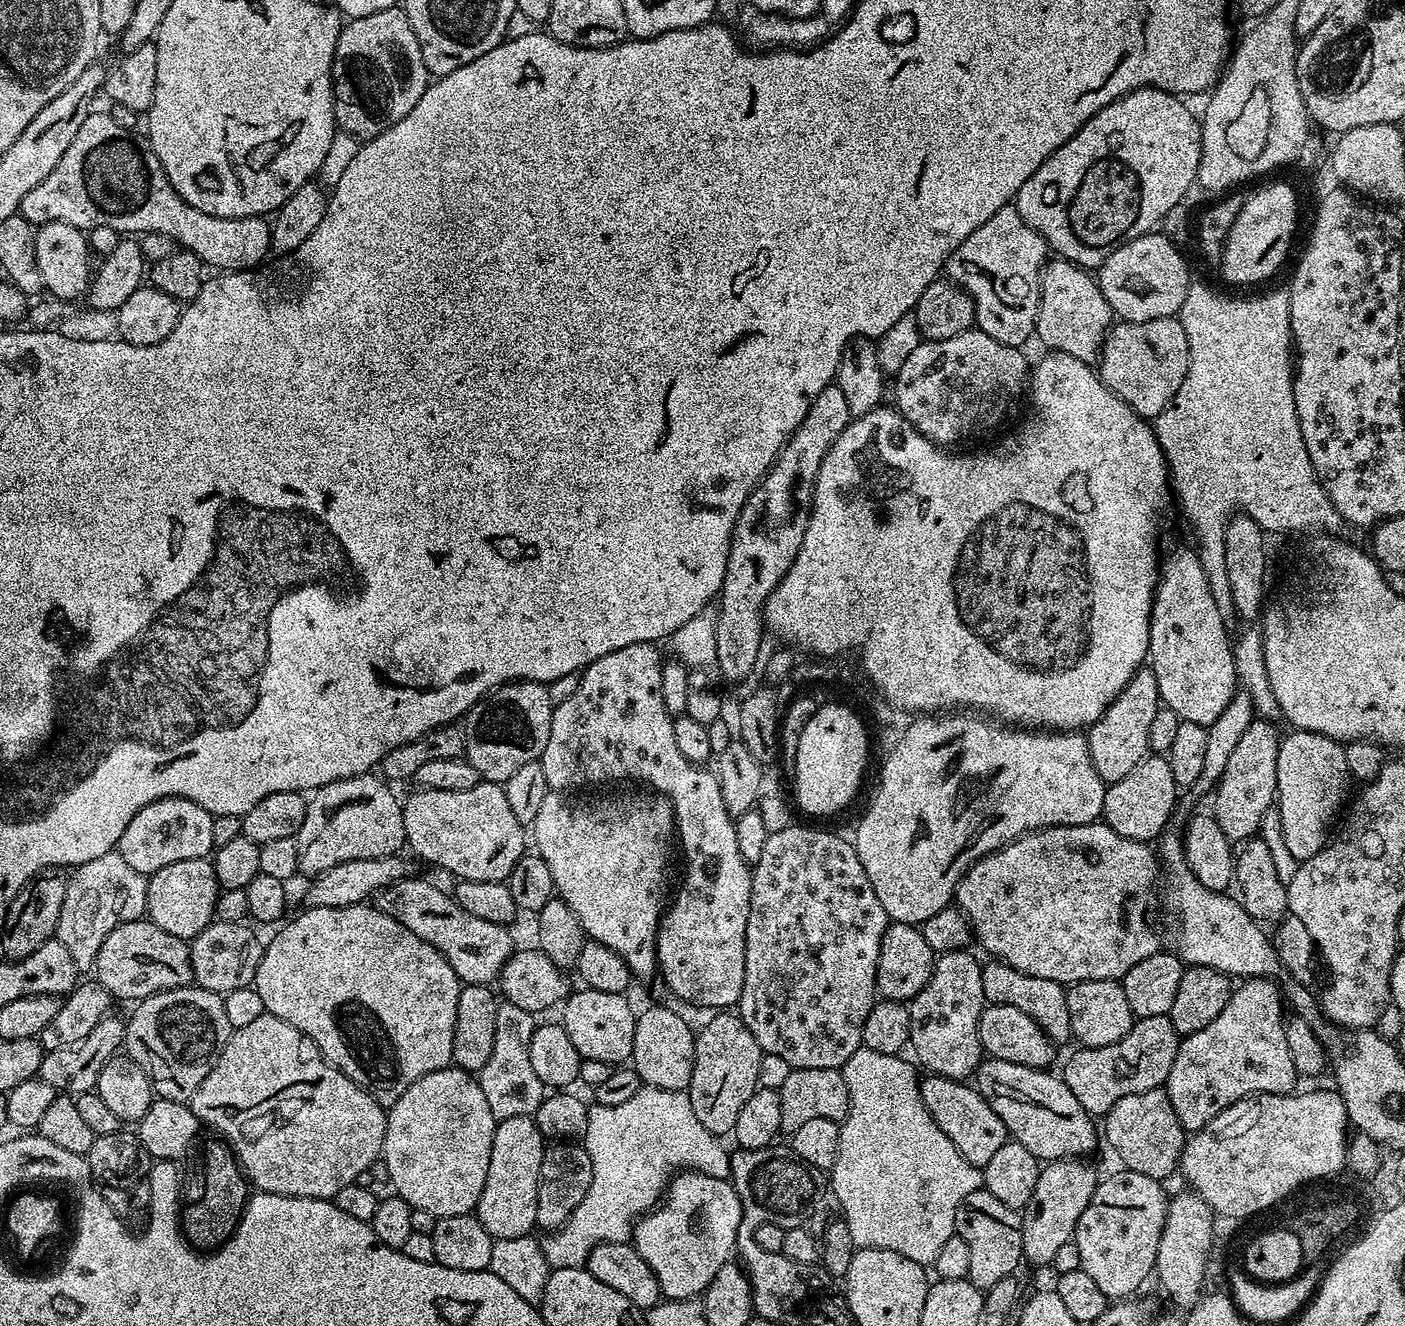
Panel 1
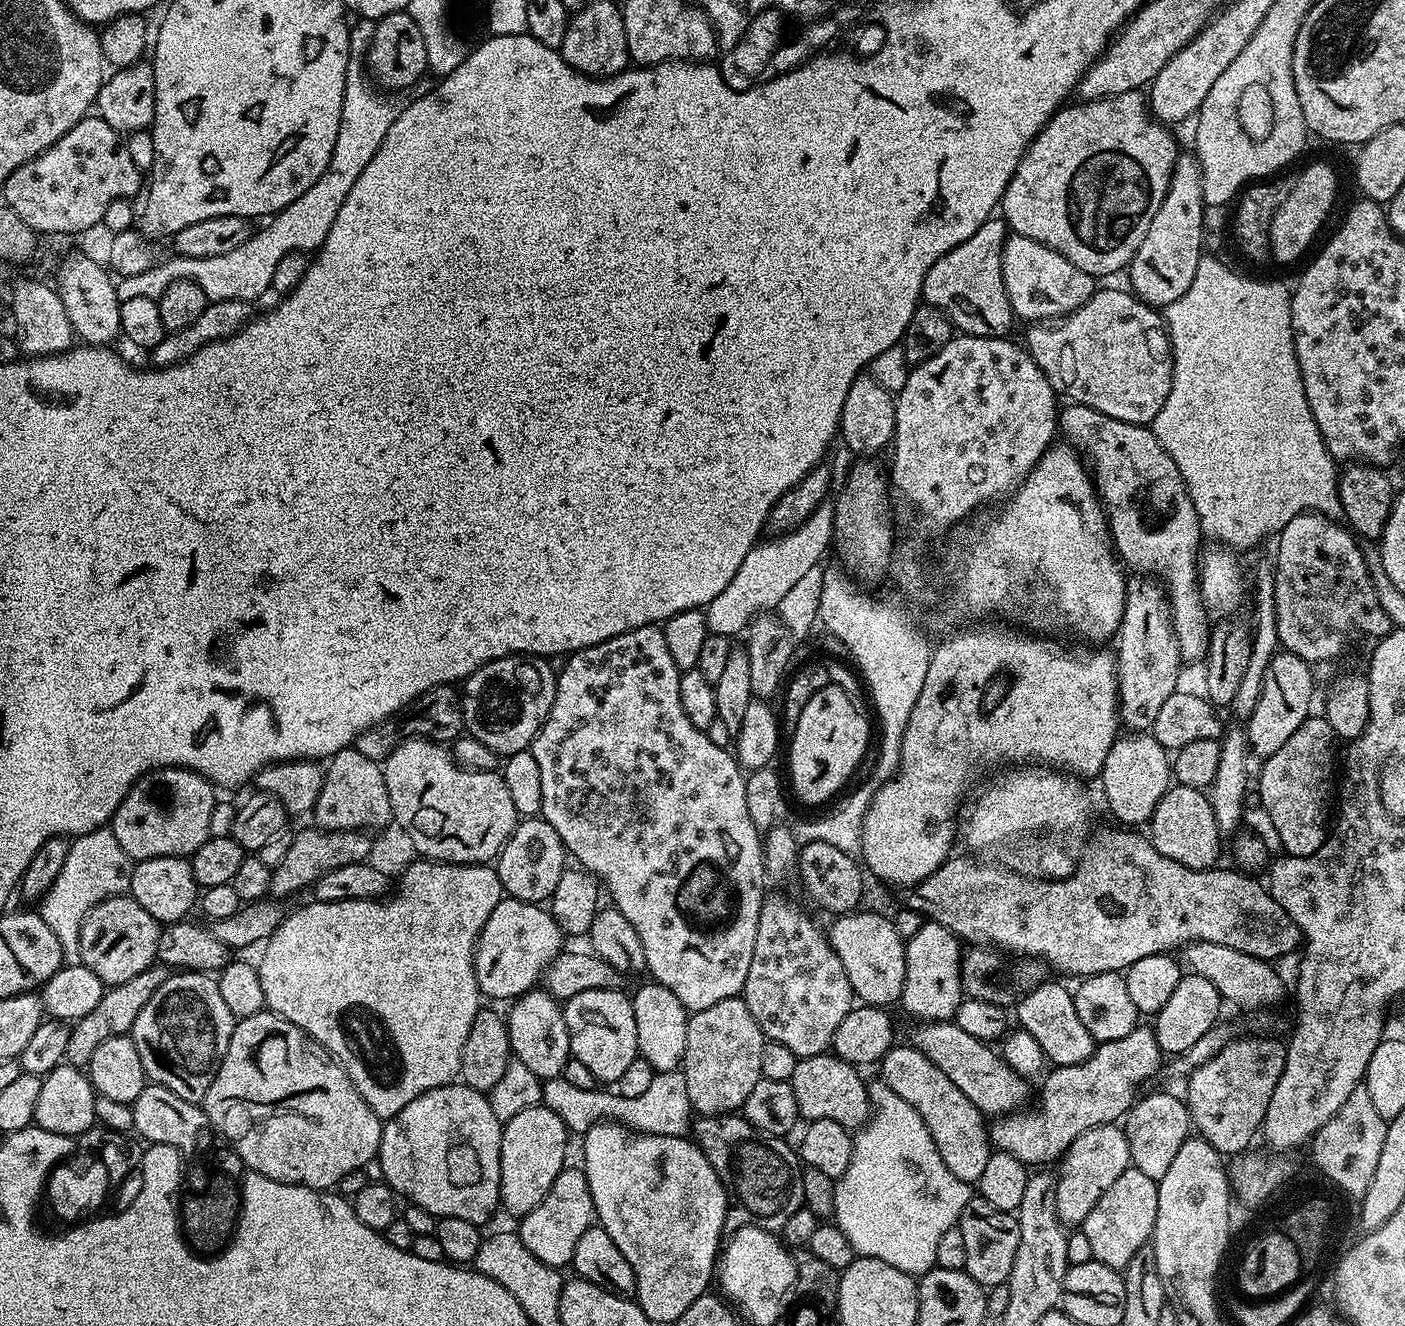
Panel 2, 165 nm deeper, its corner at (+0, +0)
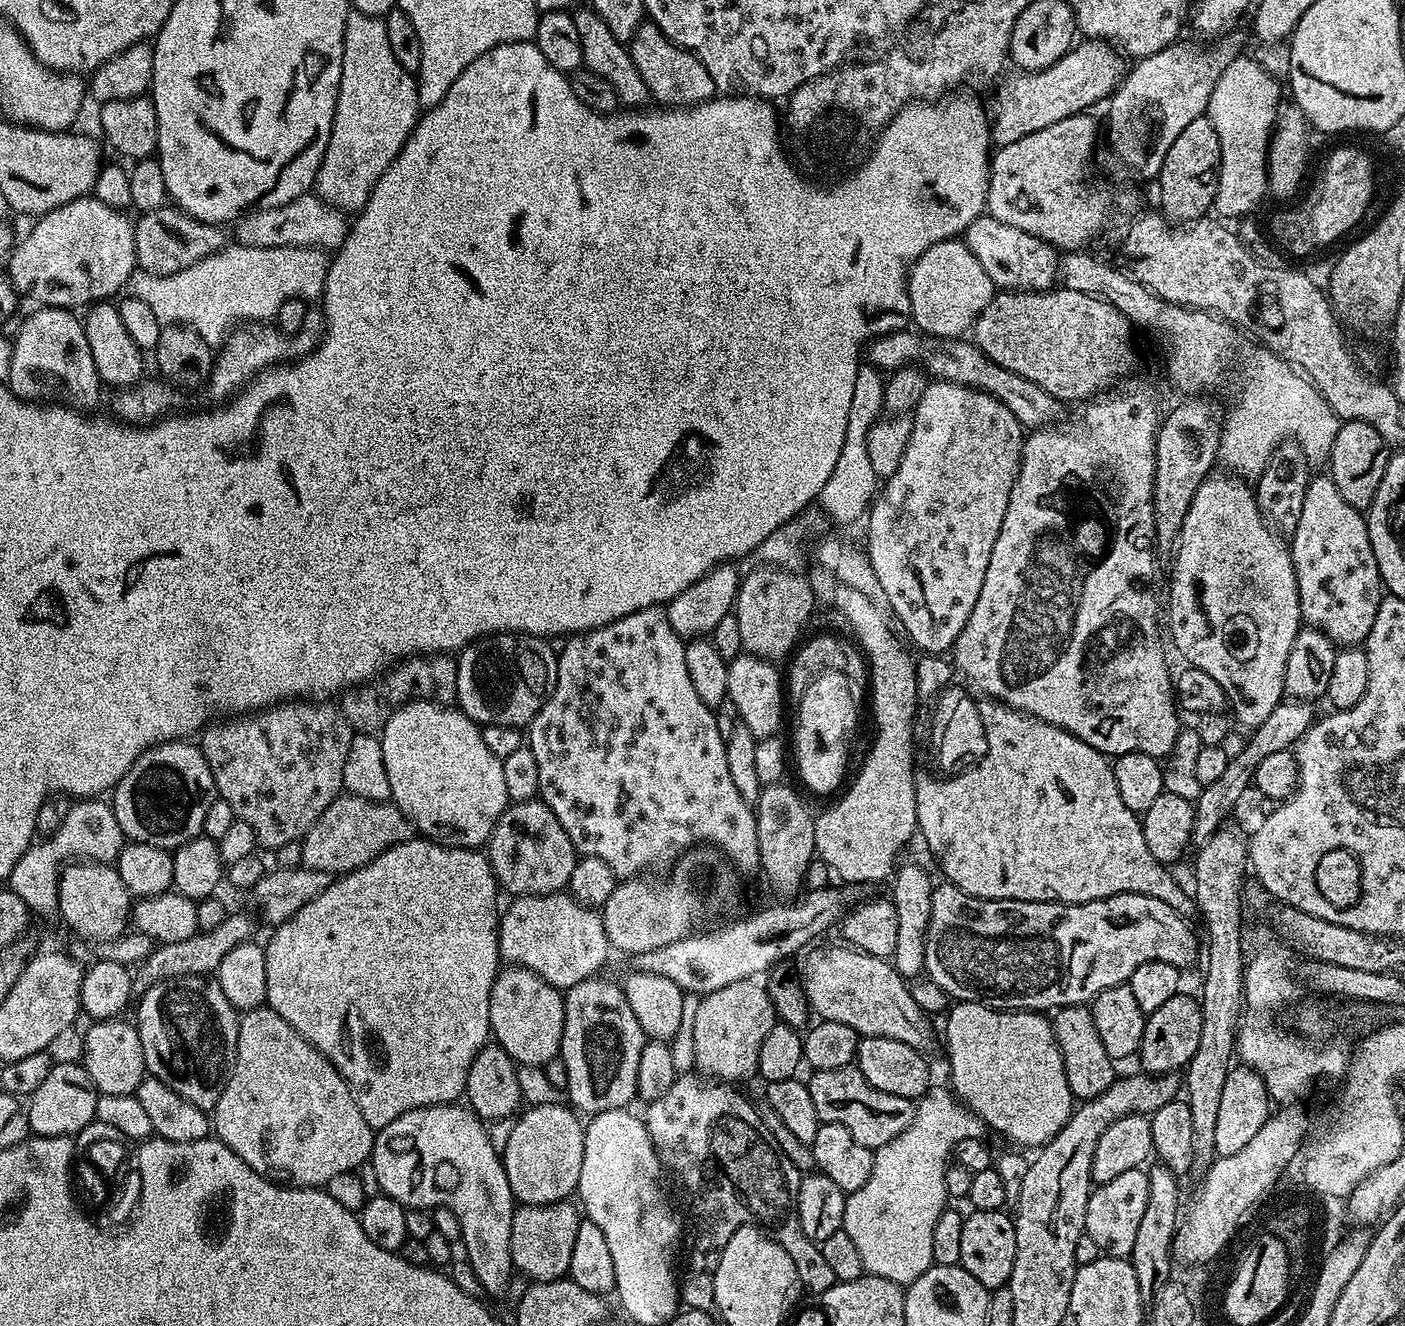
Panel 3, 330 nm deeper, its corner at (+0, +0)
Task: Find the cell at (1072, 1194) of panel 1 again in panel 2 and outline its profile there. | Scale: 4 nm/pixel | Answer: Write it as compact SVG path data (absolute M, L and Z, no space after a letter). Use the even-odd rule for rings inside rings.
M1119 1123L1094 1126L1094 1130L1086 1130L1086 1134L1074 1138L1074 1142L1059 1161L1060 1172L1058 1171L1056 1176L1056 1213L1060 1223L1065 1226L1083 1225L1086 1214L1090 1214L1090 1210L1094 1210L1098 1198L1102 1198L1102 1194L1106 1194L1106 1190L1110 1190L1110 1185L1125 1172L1131 1162L1130 1142L1126 1140L1124 1129Z

